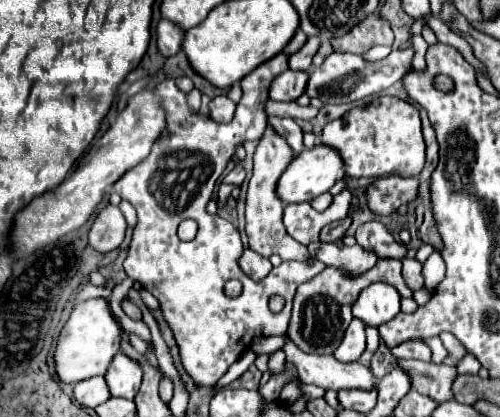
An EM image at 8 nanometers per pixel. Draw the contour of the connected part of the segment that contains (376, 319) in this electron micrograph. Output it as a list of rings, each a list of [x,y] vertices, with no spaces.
[[[376,282],[360,292],[352,304],[354,318],[360,318],[364,326],[380,326],[400,312],[400,294],[394,286]]]

